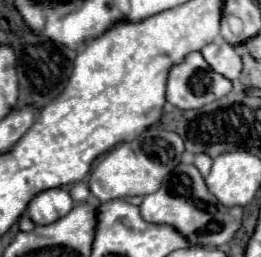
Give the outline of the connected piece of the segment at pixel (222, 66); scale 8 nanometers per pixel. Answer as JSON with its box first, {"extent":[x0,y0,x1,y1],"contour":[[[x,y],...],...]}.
{"extent":[201,41,241,79],"contour":[[[213,41],[201,49],[205,61],[223,77],[237,79],[241,73],[241,55],[235,51],[233,45],[225,41]]]}

